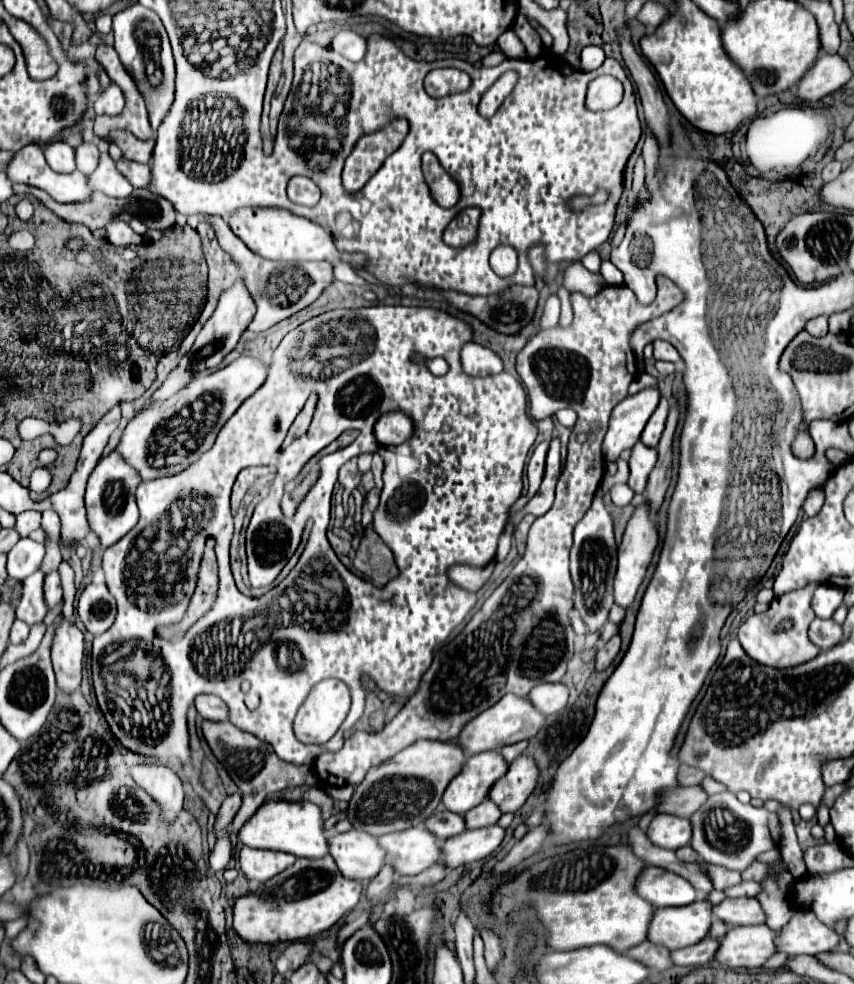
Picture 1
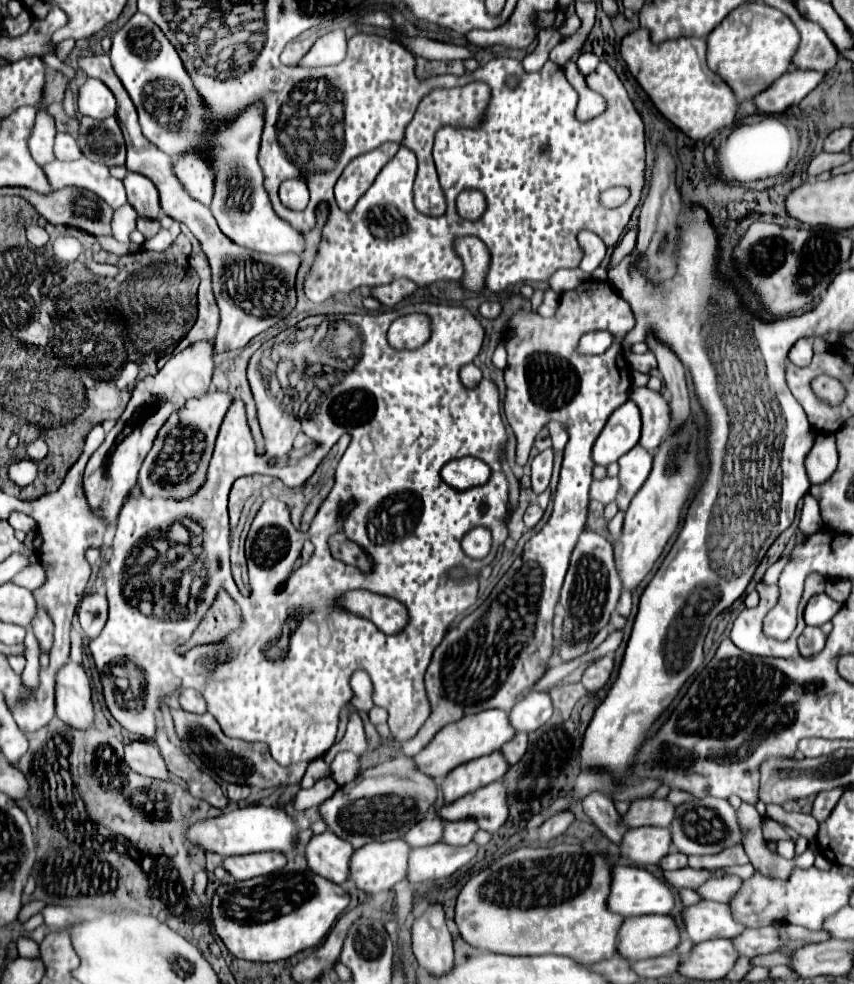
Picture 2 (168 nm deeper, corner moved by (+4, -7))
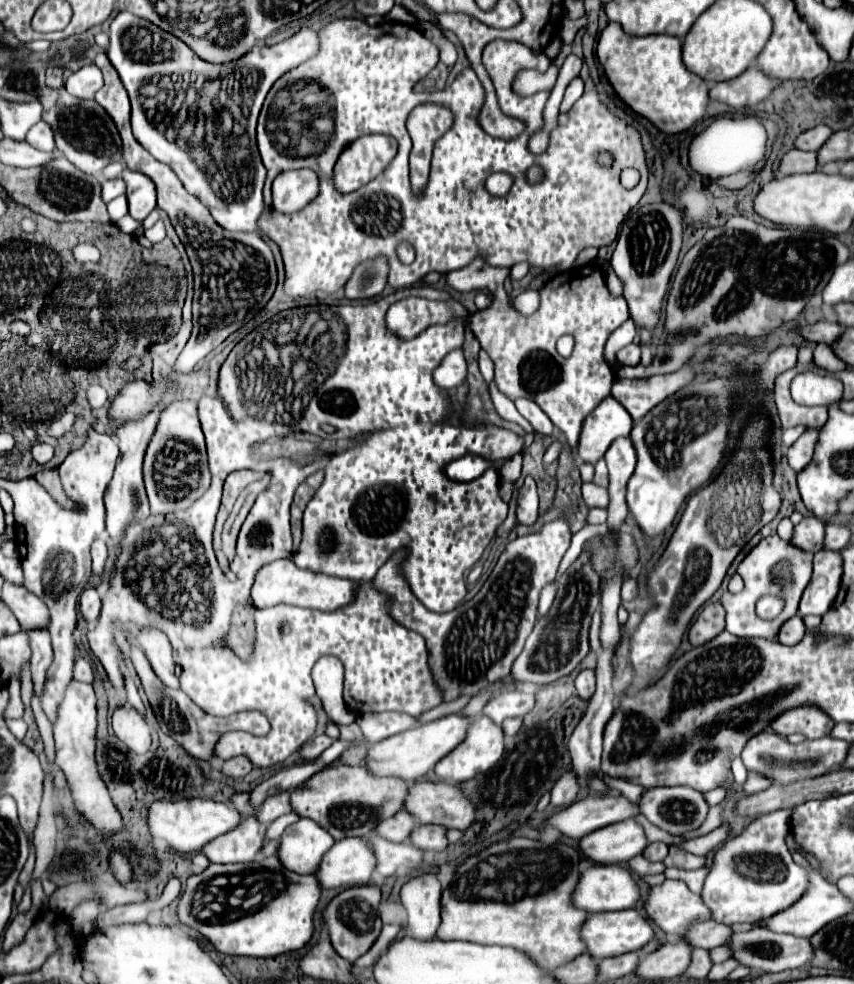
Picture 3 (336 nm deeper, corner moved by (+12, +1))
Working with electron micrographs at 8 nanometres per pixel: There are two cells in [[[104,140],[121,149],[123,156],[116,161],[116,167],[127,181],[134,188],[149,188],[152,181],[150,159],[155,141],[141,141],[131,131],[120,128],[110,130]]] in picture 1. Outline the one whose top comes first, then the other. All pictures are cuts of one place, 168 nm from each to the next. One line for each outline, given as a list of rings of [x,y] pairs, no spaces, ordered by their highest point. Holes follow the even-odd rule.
[[[112,129],[104,137],[108,143],[115,143],[122,151],[122,157],[137,163],[150,164],[155,141],[141,141],[127,129]]]
[[[121,157],[116,161],[116,167],[134,188],[149,188],[152,181],[152,166],[150,164],[137,163],[137,161]]]

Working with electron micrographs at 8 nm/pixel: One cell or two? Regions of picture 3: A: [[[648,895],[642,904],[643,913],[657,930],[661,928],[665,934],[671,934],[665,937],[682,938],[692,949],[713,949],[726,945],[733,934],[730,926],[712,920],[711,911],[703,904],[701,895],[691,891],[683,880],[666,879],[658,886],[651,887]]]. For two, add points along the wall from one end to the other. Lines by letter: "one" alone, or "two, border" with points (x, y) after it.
A: two, border (711, 919), (701, 919), (692, 922), (680, 937)

